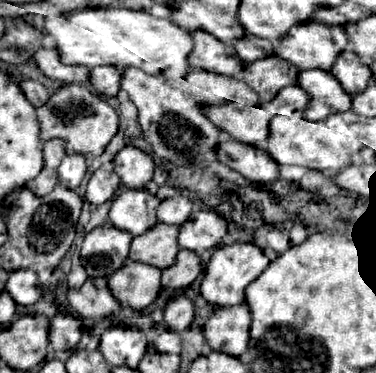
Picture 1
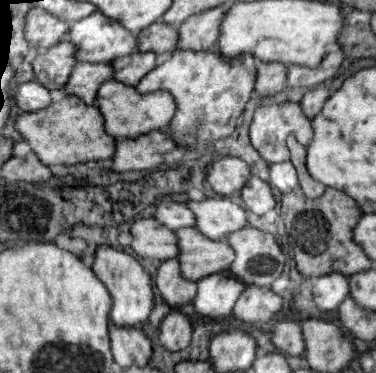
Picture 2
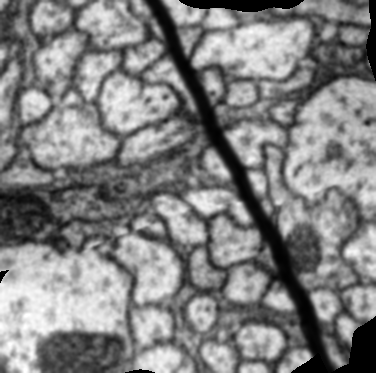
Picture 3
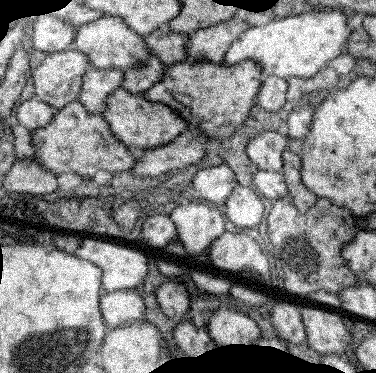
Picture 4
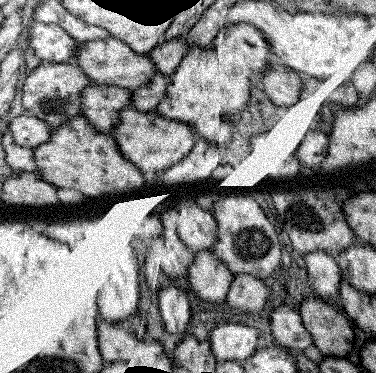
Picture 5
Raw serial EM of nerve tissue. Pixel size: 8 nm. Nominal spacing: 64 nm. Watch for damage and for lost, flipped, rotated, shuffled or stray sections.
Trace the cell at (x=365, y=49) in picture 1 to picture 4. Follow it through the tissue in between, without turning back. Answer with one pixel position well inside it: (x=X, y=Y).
(x=49, y=36)

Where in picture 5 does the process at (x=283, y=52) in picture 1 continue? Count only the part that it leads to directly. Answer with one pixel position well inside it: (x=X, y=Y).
(x=109, y=62)

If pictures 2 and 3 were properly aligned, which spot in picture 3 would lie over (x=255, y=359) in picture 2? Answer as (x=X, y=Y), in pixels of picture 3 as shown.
(x=288, y=351)

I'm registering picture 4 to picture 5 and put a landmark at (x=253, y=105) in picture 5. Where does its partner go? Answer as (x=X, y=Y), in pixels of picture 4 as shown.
(x=252, y=118)

